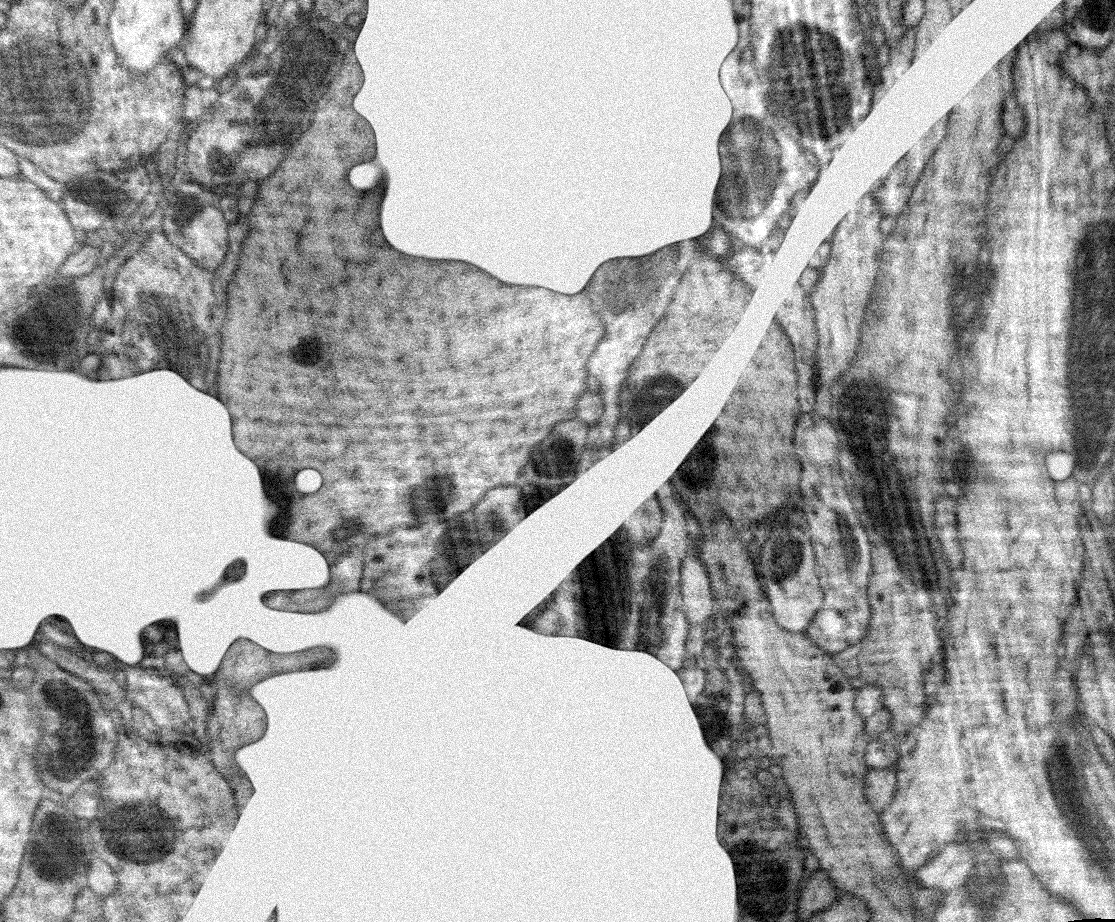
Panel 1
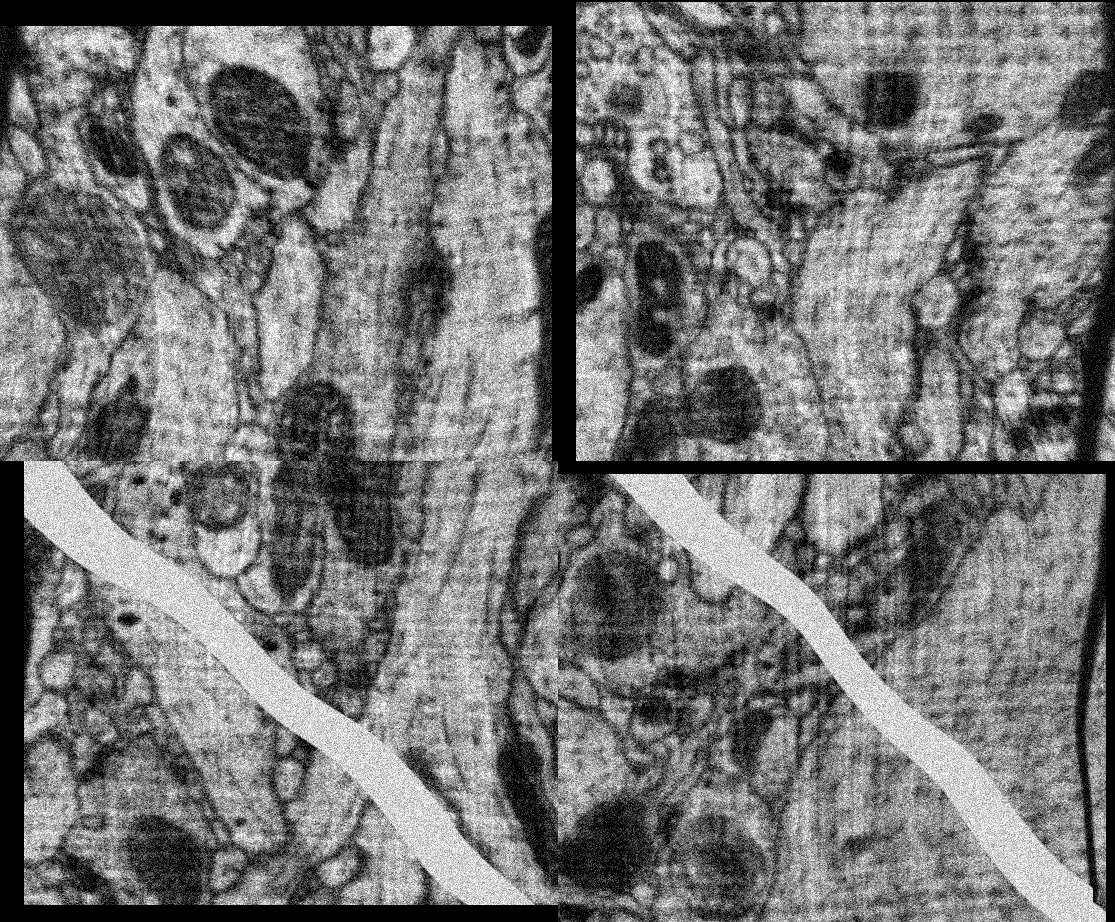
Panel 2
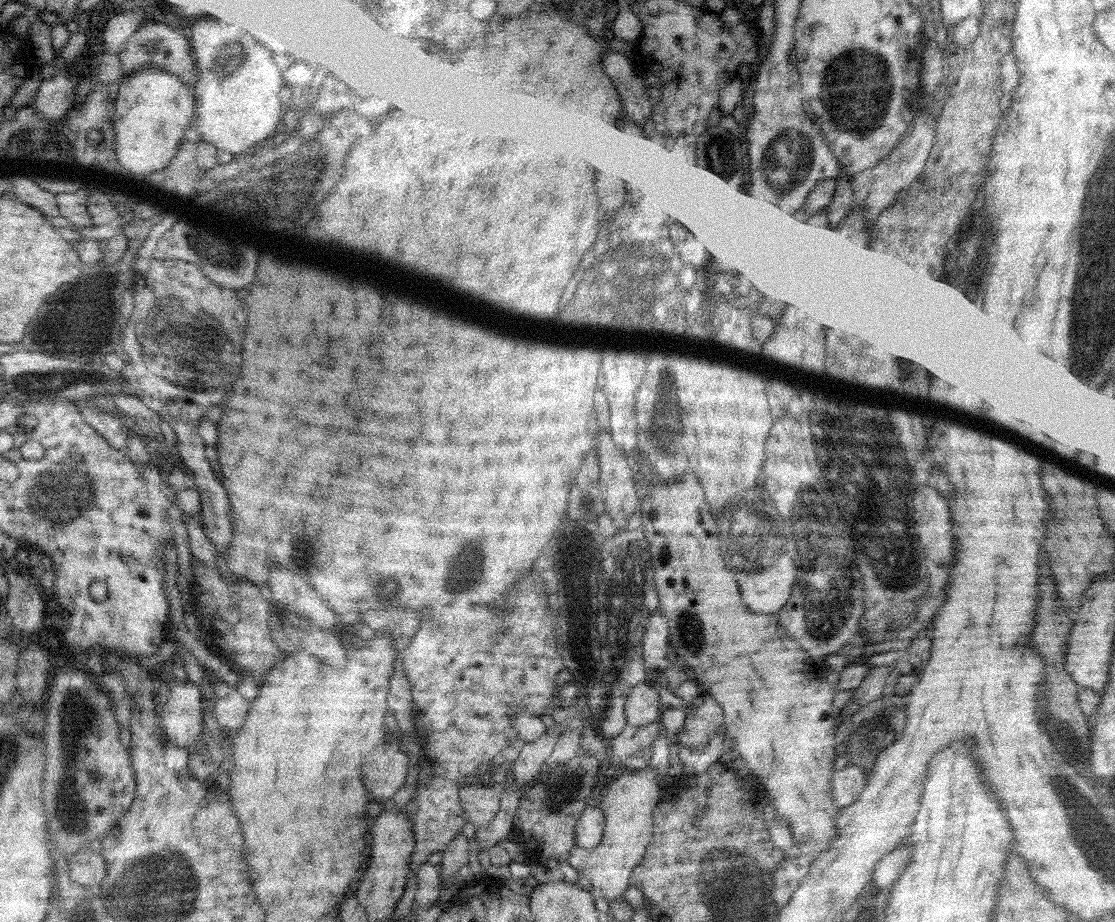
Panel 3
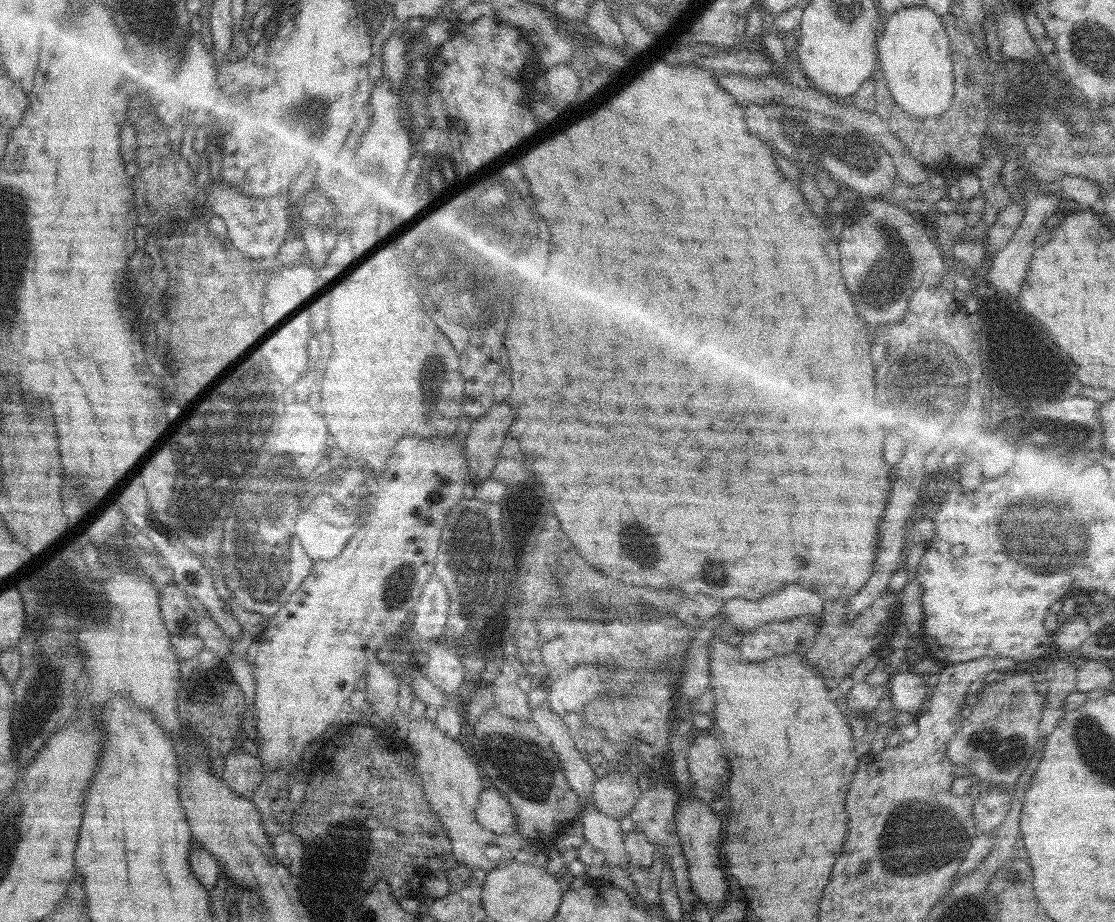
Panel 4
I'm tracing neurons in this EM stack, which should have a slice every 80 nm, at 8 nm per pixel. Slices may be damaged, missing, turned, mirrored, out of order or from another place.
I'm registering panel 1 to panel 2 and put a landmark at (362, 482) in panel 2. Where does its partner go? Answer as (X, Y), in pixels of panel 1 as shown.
(903, 515)

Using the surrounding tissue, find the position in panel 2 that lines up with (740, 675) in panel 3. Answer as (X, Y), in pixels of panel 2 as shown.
(165, 649)

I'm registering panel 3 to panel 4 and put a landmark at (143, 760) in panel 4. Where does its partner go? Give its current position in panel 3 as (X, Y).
(950, 766)

